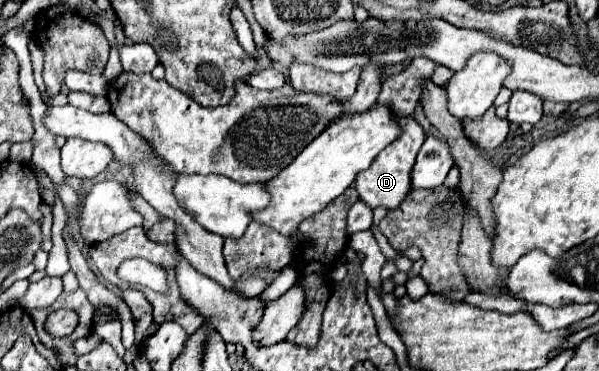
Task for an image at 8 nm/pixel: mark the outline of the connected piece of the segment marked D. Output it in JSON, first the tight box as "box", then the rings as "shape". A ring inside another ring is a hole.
{"box":[355,117,425,209],"shape":[[[401,117],[399,125],[401,125],[401,135],[397,137],[397,141],[393,141],[393,145],[389,145],[389,149],[385,149],[385,153],[381,153],[381,157],[377,157],[377,161],[373,161],[373,165],[369,169],[365,169],[365,173],[357,175],[355,189],[359,193],[359,199],[369,203],[371,209],[375,209],[375,207],[395,209],[409,193],[409,187],[411,187],[409,173],[411,173],[415,157],[425,141],[425,131],[413,117]]]}

